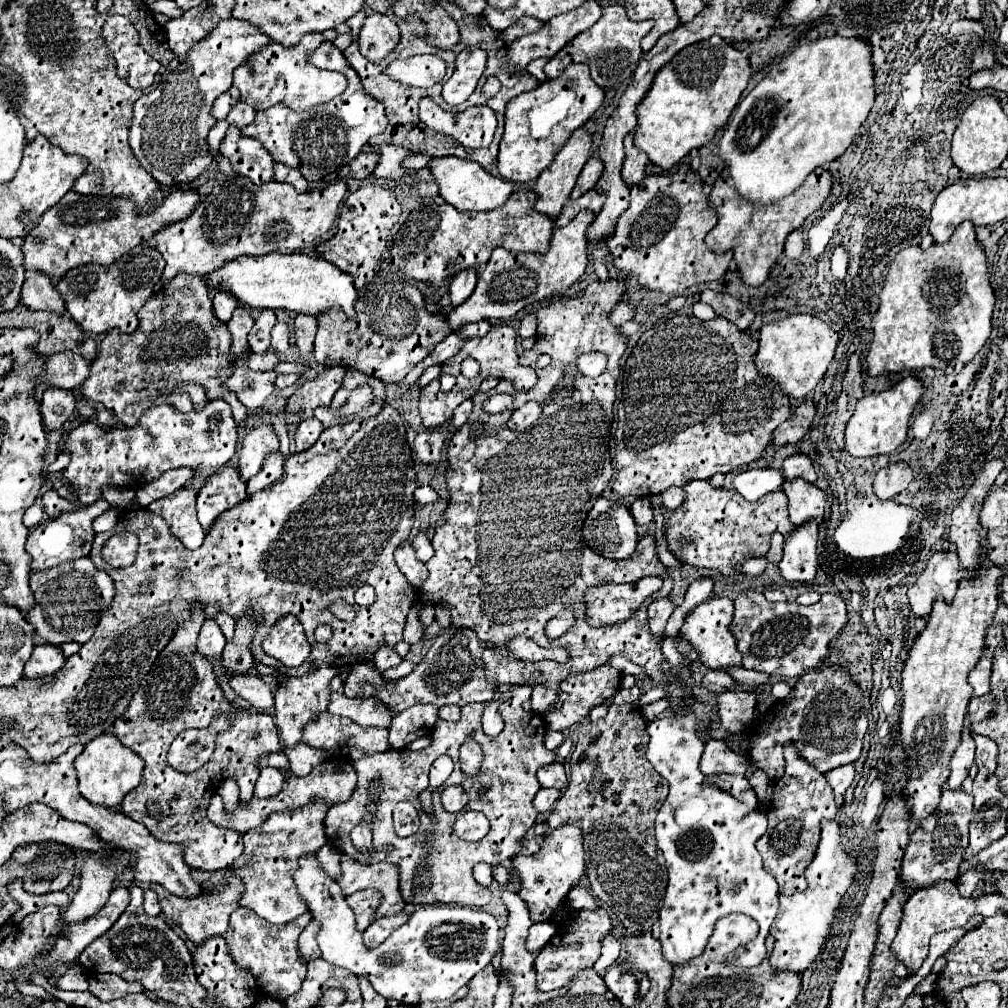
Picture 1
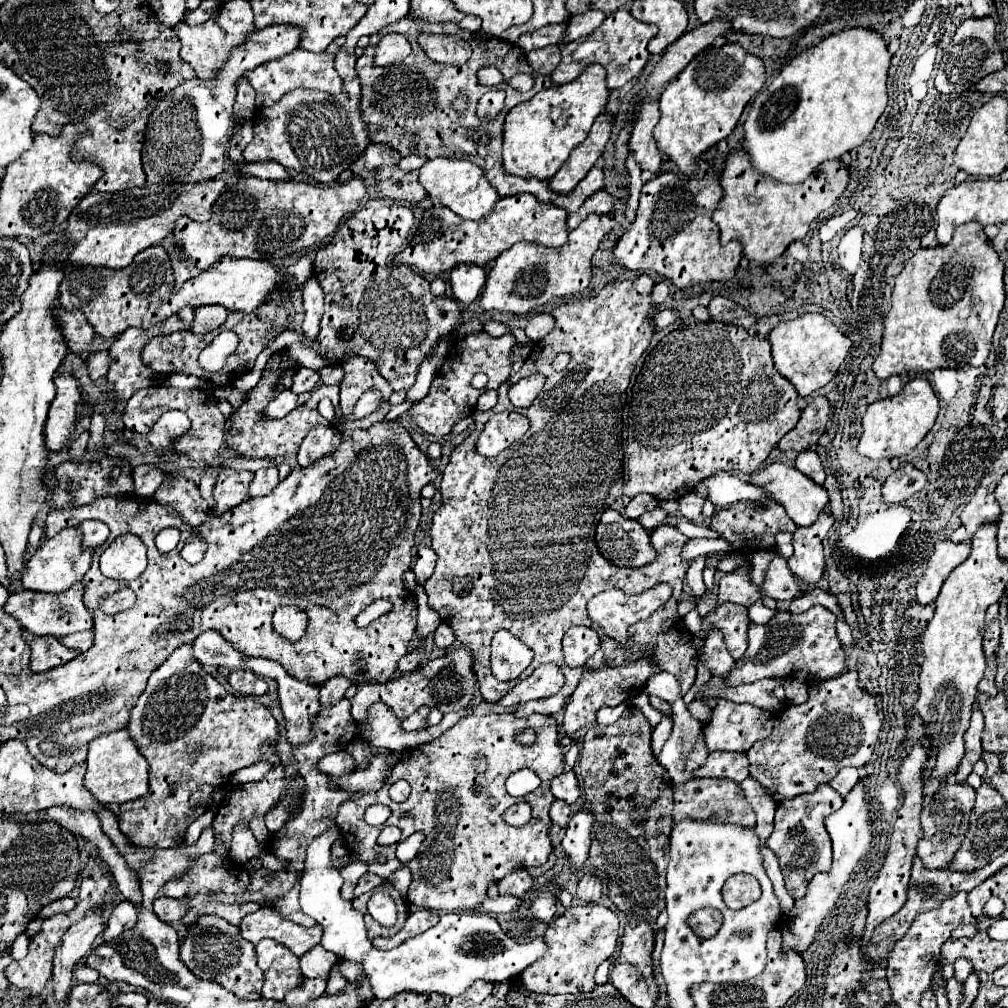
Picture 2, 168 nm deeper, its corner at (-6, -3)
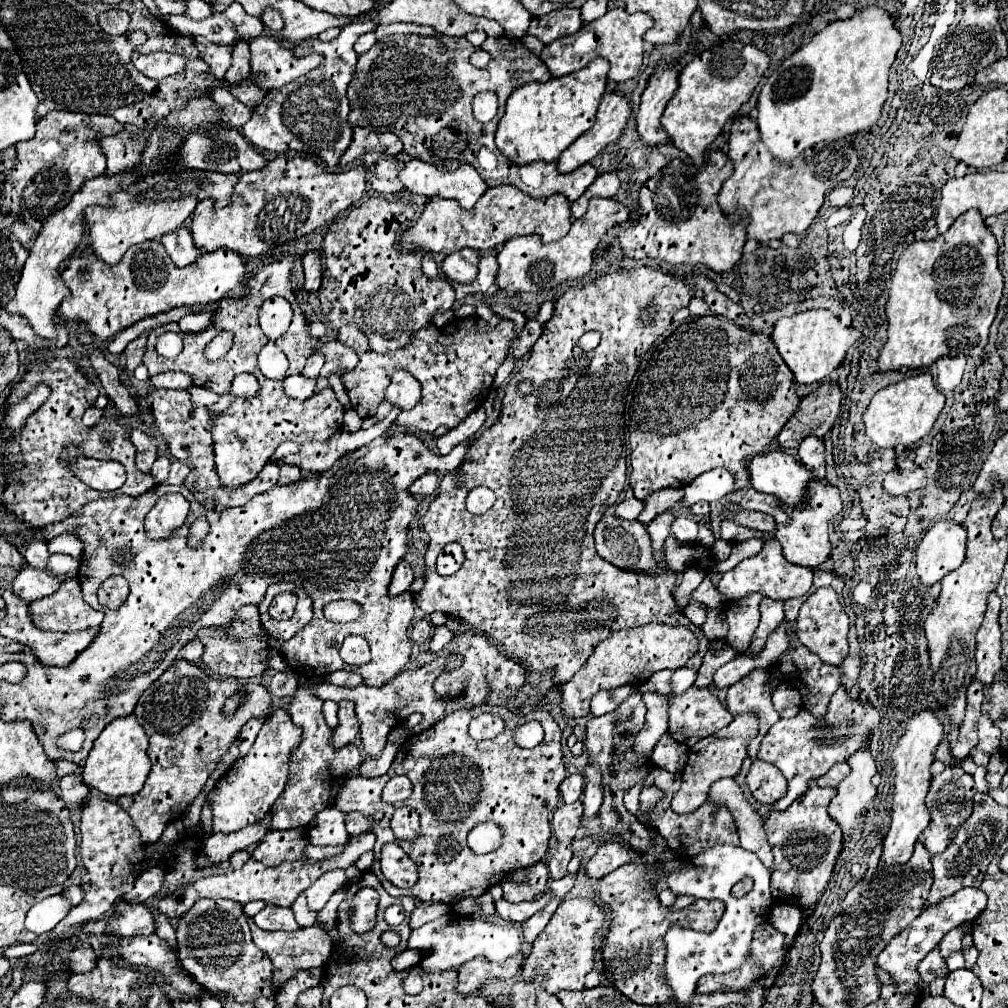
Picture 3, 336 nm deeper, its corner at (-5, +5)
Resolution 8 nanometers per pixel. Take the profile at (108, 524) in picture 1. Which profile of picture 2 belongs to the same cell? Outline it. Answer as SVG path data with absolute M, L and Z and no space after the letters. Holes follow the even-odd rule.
M85 520L85 522L81 522L81 524L77 526L77 530L79 530L81 536L83 536L83 540L81 540L83 550L101 546L101 544L107 540L107 536L109 536L107 524L103 524L103 522L99 522L99 520Z

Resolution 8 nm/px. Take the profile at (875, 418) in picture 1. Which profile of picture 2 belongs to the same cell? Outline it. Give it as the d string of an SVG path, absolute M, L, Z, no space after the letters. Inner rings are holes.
M925 378L911 380L897 396L873 402L863 416L863 434L857 452L867 458L895 458L909 454L933 428L939 414L939 400Z

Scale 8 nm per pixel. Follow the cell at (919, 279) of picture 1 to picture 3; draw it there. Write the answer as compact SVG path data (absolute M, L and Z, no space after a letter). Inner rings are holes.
M968 210L966 214L962 214L962 218L958 218L950 230L946 234L940 234L938 238L934 240L922 240L922 242L914 242L898 260L898 266L896 266L896 272L892 276L892 286L890 286L890 298L886 302L886 316L888 316L888 342L884 344L884 348L880 350L880 356L878 356L878 368L882 372L886 370L898 370L902 366L906 368L924 368L924 366L930 366L934 364L938 358L942 356L980 356L984 346L988 344L988 330L990 330L990 324L996 316L996 308L998 308L998 302L1002 298L1002 286L1004 286L1004 280L1002 280L1002 274L1000 274L1000 268L998 268L998 242L996 238L992 236L992 232L986 228L982 216L978 214L978 210Z

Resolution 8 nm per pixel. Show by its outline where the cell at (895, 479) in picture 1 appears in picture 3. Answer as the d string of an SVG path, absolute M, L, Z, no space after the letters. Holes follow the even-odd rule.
M902 460L884 478L884 490L892 496L910 494L926 486L926 472L912 460Z

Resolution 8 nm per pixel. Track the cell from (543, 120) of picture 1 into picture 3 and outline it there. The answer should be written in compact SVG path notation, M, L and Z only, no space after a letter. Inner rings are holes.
M596 58L586 68L568 76L548 82L528 82L516 88L506 102L506 112L496 130L498 150L516 164L530 164L534 160L556 162L578 136L594 126L596 108L606 92L606 74L606 58Z

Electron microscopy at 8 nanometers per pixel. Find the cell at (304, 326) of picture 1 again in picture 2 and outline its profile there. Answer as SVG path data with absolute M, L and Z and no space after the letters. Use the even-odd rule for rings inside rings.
M311 276L303 284L303 306L305 306L305 320L303 320L303 334L311 340L319 336L319 322L323 316L323 288L315 276Z

